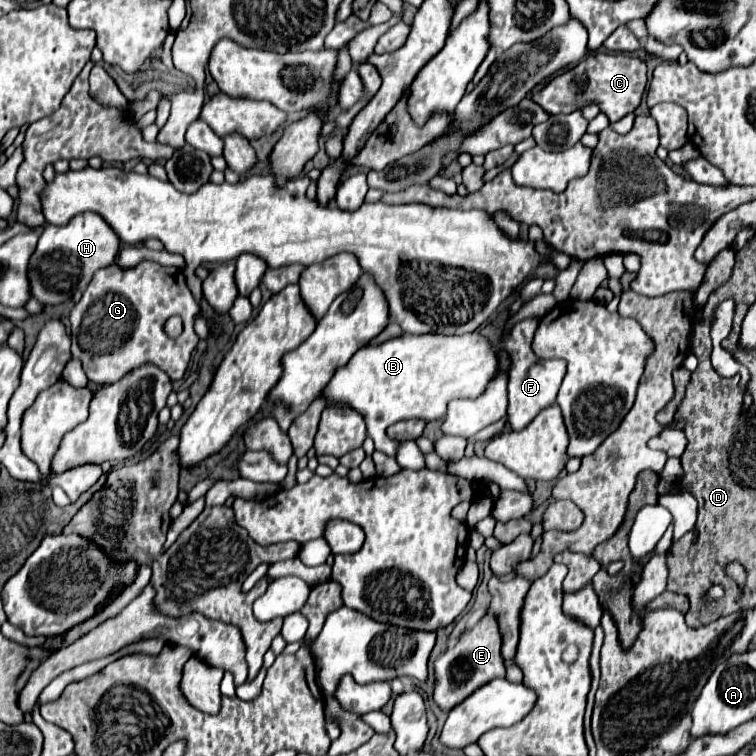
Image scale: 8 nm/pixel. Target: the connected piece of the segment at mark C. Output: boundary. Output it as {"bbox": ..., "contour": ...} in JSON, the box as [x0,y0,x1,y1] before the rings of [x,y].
{"bbox":[532,52,646,124],"contour":[[[594,52],[588,54],[582,62],[578,62],[572,70],[564,70],[550,78],[544,88],[532,94],[532,100],[546,110],[546,114],[570,114],[574,110],[584,108],[586,104],[598,104],[600,110],[608,116],[610,124],[618,122],[626,114],[634,112],[642,100],[646,88],[646,62],[642,58],[630,54],[608,54]]]}

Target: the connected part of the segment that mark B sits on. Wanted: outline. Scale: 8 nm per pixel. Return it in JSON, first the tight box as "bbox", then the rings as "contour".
{"bbox":[320,332,498,456],"contour":[[[478,332],[462,336],[402,334],[354,354],[342,370],[336,370],[320,396],[326,398],[326,406],[354,408],[364,418],[376,450],[394,456],[399,442],[387,436],[388,426],[410,418],[438,420],[446,414],[450,400],[482,394],[496,376],[498,360],[490,346]]]}

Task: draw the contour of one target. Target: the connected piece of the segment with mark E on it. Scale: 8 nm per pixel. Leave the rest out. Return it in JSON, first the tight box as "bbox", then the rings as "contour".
{"bbox":[434,614,506,712],"contour":[[[484,614],[472,628],[464,630],[458,642],[446,648],[436,660],[436,690],[434,702],[448,712],[464,698],[468,698],[480,684],[486,684],[494,678],[504,678],[506,666],[502,658],[502,636],[498,628],[498,620],[494,614]]]}

